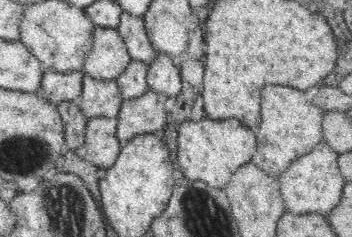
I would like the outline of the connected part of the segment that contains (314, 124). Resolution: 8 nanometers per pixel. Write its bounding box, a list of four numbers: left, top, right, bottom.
[251,86,324,176]

